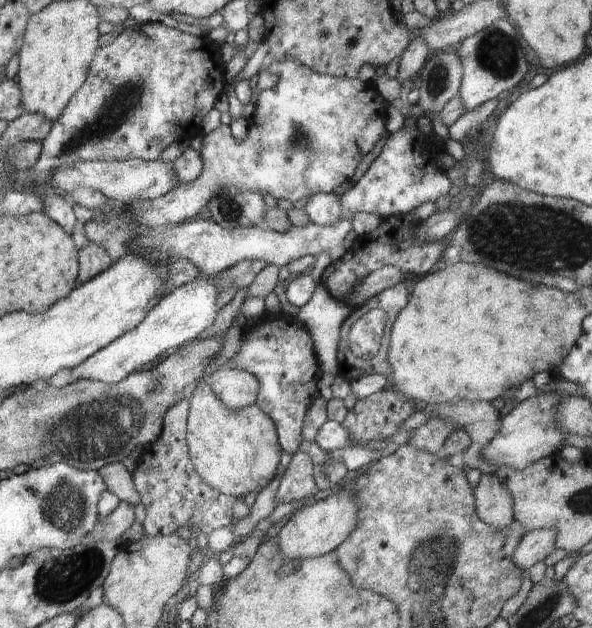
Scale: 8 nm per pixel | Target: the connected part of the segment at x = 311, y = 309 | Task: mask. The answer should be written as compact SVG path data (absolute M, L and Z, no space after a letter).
M317 284L312 298L300 309L296 318L307 325L315 340L315 352L324 372L338 374L338 348L342 323L353 312L352 306L337 301L327 288Z

